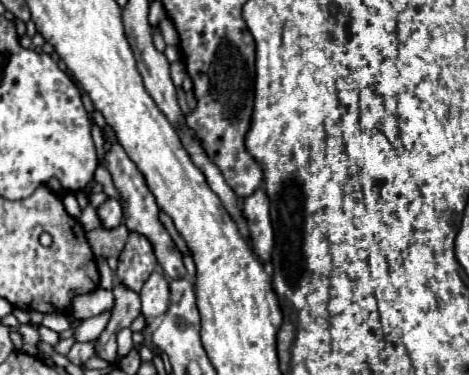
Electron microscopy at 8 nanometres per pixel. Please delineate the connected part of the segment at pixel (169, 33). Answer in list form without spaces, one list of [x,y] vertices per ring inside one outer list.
[[[165,17],[165,19],[159,23],[159,31],[161,31],[161,35],[163,35],[163,39],[165,39],[167,45],[173,45],[173,47],[179,45],[177,31],[175,31],[175,27],[173,27],[173,23],[171,23],[169,17]]]

